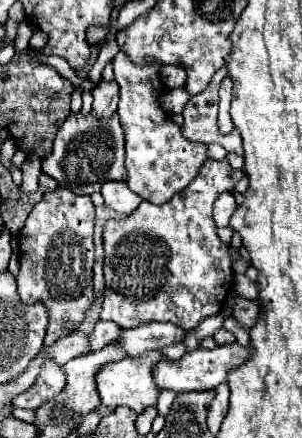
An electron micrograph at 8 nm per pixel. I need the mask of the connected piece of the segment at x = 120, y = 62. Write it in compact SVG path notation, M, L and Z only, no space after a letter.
M117 53L113 65L115 81L121 87L117 113L125 129L125 169L129 189L149 203L167 203L195 179L199 167L207 159L207 147L185 139L181 127L177 123L169 123L169 113L161 109L159 95L165 89L159 79L161 63L151 61L145 65L135 65L127 53Z

